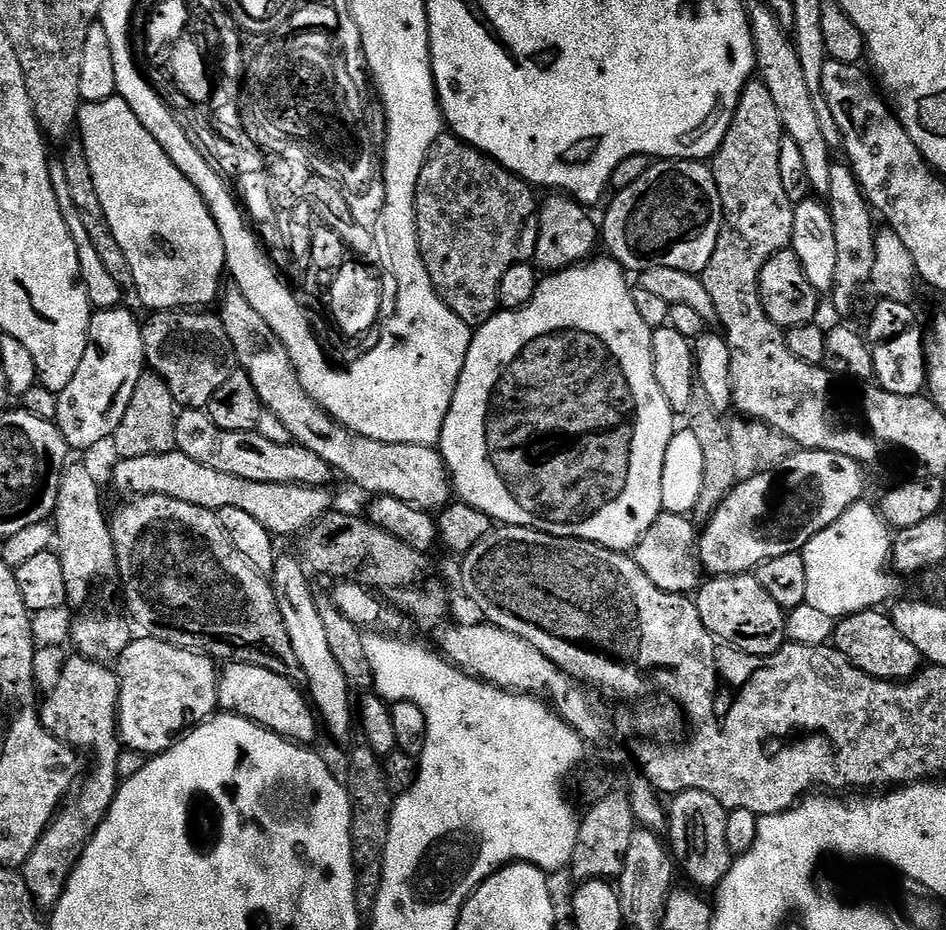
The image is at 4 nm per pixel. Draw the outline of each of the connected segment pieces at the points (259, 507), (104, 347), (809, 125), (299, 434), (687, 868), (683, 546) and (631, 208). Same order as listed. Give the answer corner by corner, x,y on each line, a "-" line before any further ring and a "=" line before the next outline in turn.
180,451
167,452
159,456
150,454
142,458
123,458
112,472
112,484
120,492
137,496
165,496
178,498
178,502
190,502
190,506
218,509
235,506
258,518
262,526
274,538
292,536
311,529
316,521
327,512
333,511
332,496
327,487
311,488
305,484
271,484
270,482
250,482
246,478
234,478
234,474
222,474
186,458
=
127,306
102,308
92,313
86,354
70,378
70,386
58,394
58,414
55,425
69,449
92,448
95,444
111,441
118,430
118,422
134,398
134,386
146,370
142,324
=
749,3
747,5
748,21
756,47
756,67
759,79
763,80
774,106
778,106
778,118
784,128
784,135
794,140
799,147
806,164
806,175
809,178
811,191
816,194
827,194
830,190
830,170
834,163
834,150
829,147
822,135
822,122
814,110
814,98
810,94
810,85
802,70
793,37
786,31
785,25
768,9
767,3
=
229,287
218,301
218,315
226,326
226,334
230,334
230,346
234,346
236,363
239,371
245,372
254,382
254,390
258,390
258,398
262,398
265,409
272,412
288,427
288,432
295,443
306,446
314,454
327,464
331,465
333,471
345,476
352,484
357,484
364,492
372,492
376,496
393,496
402,502
411,504
415,507
425,510
440,510
444,505
453,499
454,489
452,487
452,478
448,475
448,467
439,451
435,447
429,446
424,442
409,442
407,444
391,444
382,442
374,438
359,436
356,432
351,432
346,426
339,424
319,402
309,394
300,381
298,370
278,334
266,326
266,321
254,306
250,306
246,294
242,294
239,288
=
693,788
675,793
671,800
667,805
666,840
679,871
681,873
684,871
697,884
695,885
697,889
719,888
722,878
726,878
734,859
732,851
726,846
728,812
718,802
718,798
=
661,512
659,518
646,530
646,534
634,549
634,559
642,566
642,574
670,594
692,594
702,583
702,565
698,551
698,528
687,515
679,516
673,512
=
657,159
647,170
646,174
642,174
642,178
638,178
638,182
623,185
619,189
620,192
612,200
612,205
608,208
608,213
604,216
604,224
602,220
602,244
608,247
607,255
619,262
629,273
639,274
657,268
658,266
670,266
670,270
682,270
683,272
694,272
702,274
706,270
706,266
710,262
710,258
714,254
714,250
718,246
718,234
722,230
722,222
724,221
724,211
722,210
722,198
718,186
714,182
714,174
711,167
707,163
698,160
662,160

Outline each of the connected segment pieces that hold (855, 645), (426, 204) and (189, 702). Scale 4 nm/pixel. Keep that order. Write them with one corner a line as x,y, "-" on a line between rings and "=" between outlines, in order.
884,610
852,613
837,619
831,643
858,670
870,674
876,680
907,682
920,671
922,657
918,646
913,646
894,626
891,615
=
441,134
432,143
432,148
429,150
426,162
422,166
422,174
418,178
418,186
416,187
418,246
422,254
422,262
426,262
426,270
430,274
430,278
436,287
436,292
442,298
442,302
446,302
446,306
451,312
458,314
458,318
462,318
462,322
466,322
469,326
484,324
489,318
496,315
500,308
498,286
502,286
502,278
506,275
506,270
510,270
510,266
527,264
535,257
538,234
540,233
540,214
538,211
538,199
536,200
536,196
532,192
535,192
533,185
527,184
521,176
516,176
510,170
506,170
494,158
490,158
484,152
478,151
474,146
467,144
465,140
460,140
451,134
=
151,638
133,639
118,658
120,677
120,710
118,713
118,739
124,748
145,754
159,754
172,747
189,730
204,723
217,711
220,673
217,661
203,652
179,648

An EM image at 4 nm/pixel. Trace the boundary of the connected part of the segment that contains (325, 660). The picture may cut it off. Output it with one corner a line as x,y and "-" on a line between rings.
277,555
276,565
270,573
272,589
276,592
278,610
282,610
282,622
286,622
286,634
290,634
290,646
294,646
294,658
298,658
300,676
323,731
325,728
336,740
348,740
352,736
352,728
354,732
353,693
346,682
346,674
342,674
330,651
326,625
322,623
322,614
318,614
316,605
318,596
312,593
312,584
308,581
309,573
297,560
292,556

